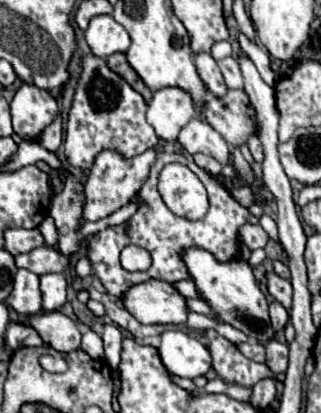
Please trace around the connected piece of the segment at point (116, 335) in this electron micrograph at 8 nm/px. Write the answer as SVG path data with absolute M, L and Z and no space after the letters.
M102 325L102 333L100 333L102 341L104 341L104 353L106 353L106 361L110 363L110 367L116 371L118 369L118 361L120 361L120 343L122 343L122 333L116 325Z

